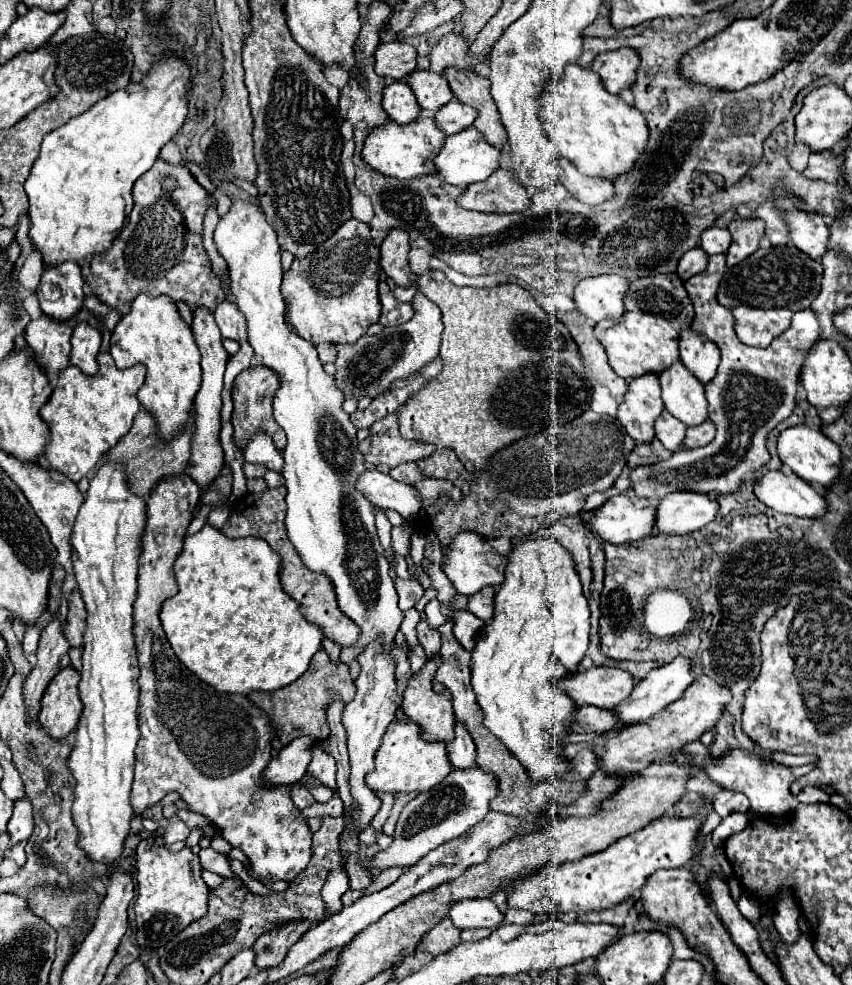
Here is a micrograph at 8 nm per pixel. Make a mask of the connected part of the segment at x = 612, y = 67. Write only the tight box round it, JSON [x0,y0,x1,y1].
[592,47,640,93]

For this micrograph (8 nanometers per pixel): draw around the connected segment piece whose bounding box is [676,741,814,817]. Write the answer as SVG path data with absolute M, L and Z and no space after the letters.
M692 741L684 747L684 753L676 753L678 761L684 763L688 761L686 753L690 753L690 763L696 769L706 769L708 775L718 783L720 789L728 789L728 791L738 791L744 793L750 803L752 803L752 811L756 811L762 817L784 817L792 813L800 803L798 796L790 793L790 785L810 773L814 769L814 765L804 765L804 767L784 767L776 761L764 761L762 757L758 757L756 753L750 751L730 751L726 753L722 759L710 759L708 749L700 743L700 741Z

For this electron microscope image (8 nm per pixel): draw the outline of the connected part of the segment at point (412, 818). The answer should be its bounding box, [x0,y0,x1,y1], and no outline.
[370,765,498,869]

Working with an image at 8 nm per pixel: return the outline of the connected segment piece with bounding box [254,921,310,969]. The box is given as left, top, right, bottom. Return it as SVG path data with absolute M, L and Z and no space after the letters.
M294 921L274 927L274 931L268 931L266 935L260 935L254 943L256 951L256 967L268 969L284 961L286 951L310 929L308 921Z

